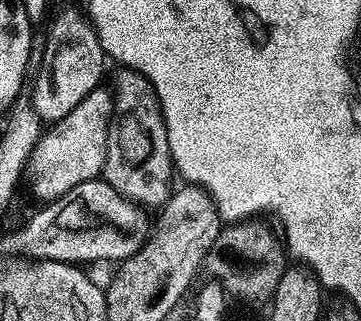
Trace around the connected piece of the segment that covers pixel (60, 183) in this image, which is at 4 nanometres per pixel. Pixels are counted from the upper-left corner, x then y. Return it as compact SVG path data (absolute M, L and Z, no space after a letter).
M99 86L67 114L67 118L56 121L50 130L42 131L41 139L34 147L28 162L28 171L33 171L33 188L43 202L57 200L67 190L75 190L79 182L98 179L104 173L109 130L113 127L115 96L105 86Z

